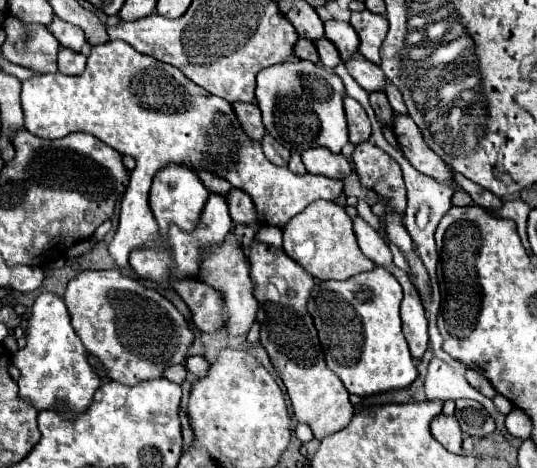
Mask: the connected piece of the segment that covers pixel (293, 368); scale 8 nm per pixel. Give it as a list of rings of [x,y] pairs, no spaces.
[[[253,241],[251,245],[249,263],[251,281],[255,285],[253,295],[259,301],[259,341],[267,349],[277,375],[283,379],[295,419],[299,423],[307,423],[318,440],[345,429],[351,423],[355,409],[349,401],[349,391],[325,363],[313,317],[307,311],[307,301],[311,297],[315,279],[299,263],[289,259],[283,249],[275,249],[259,241]]]

